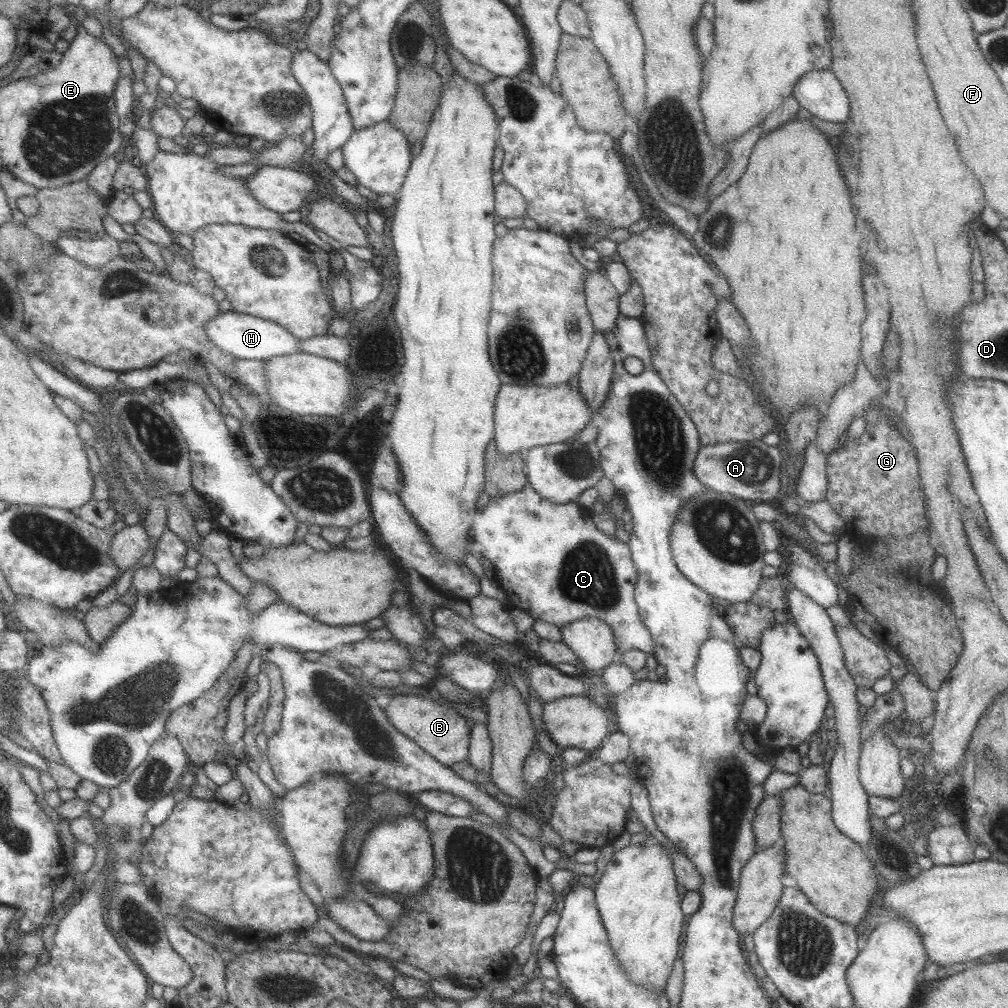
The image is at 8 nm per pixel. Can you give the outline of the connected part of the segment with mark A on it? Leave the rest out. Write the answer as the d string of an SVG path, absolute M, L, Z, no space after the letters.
M759 439L752 441L720 442L712 445L700 445L693 461L693 474L701 485L718 494L729 494L748 503L769 502L779 494L783 458L776 446L768 446Z

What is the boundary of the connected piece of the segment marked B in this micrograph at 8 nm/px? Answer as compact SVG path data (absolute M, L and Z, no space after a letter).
M399 694L390 698L386 706L386 714L391 723L402 734L408 735L424 748L433 758L444 763L447 767L457 765L457 762L469 760L470 742L472 741L472 724L465 716L461 716L457 710L449 706L449 700L433 700L435 698L421 698L421 696L405 696Z

